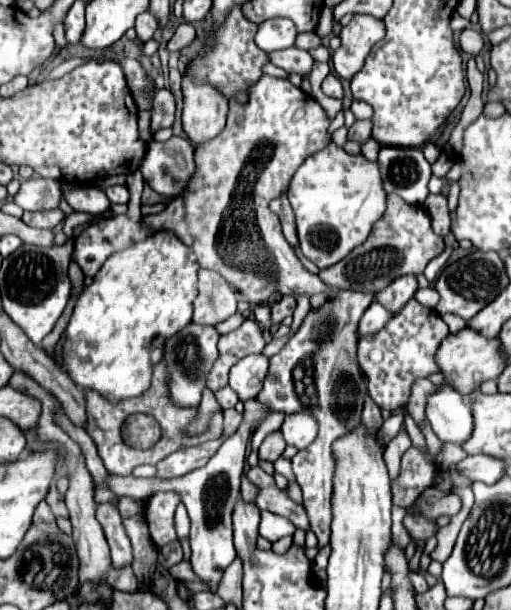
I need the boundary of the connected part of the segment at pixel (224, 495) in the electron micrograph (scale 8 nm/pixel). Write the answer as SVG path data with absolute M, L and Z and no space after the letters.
M249 398L243 402L245 412L243 412L243 422L239 428L221 444L221 448L211 456L211 460L203 466L197 468L185 476L171 478L171 480L159 480L159 478L135 478L135 476L117 476L117 474L107 474L107 488L117 494L117 496L133 496L137 500L145 500L159 490L165 492L177 492L181 496L181 502L185 504L191 520L191 566L201 580L215 588L221 582L223 570L235 560L237 552L233 546L233 528L231 528L231 512L239 494L239 478L245 466L245 454L247 454L247 442L253 436L253 432L259 428L259 424L269 416L269 404L259 402L257 398Z

